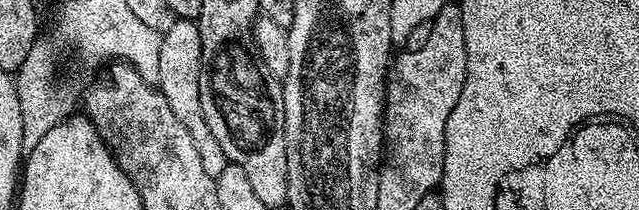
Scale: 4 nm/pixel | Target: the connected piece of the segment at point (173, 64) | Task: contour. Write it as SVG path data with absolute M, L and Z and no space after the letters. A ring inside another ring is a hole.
M181 18L169 28L169 32L161 35L161 61L159 63L159 81L157 88L169 100L169 108L173 108L173 113L181 124L185 124L185 129L189 131L189 136L193 136L193 144L197 144L197 153L201 156L201 165L205 167L205 172L209 172L211 178L221 176L221 168L228 164L225 152L221 152L221 144L217 144L217 136L213 136L213 131L209 129L209 124L205 121L205 112L201 112L201 32L198 21Z

